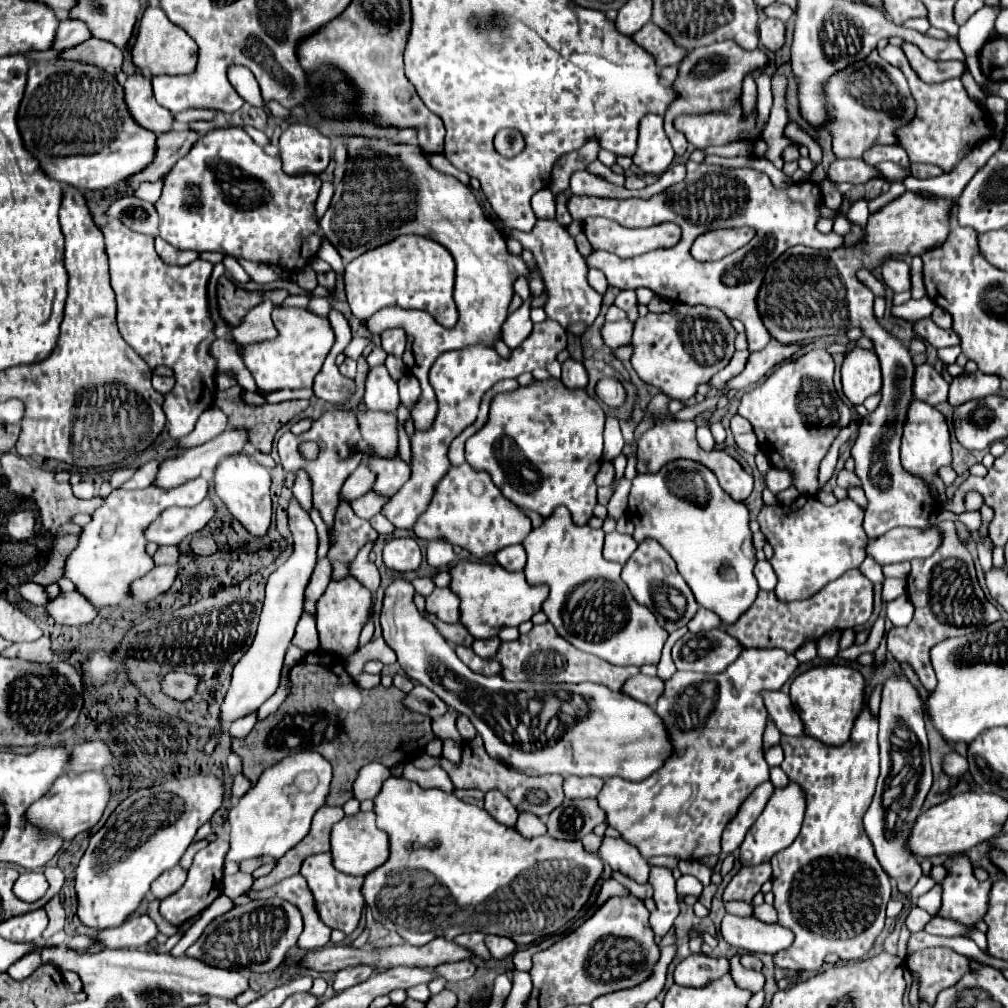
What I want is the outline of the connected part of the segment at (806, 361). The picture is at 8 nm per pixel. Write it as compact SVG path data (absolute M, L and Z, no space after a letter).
M811 350L781 364L759 388L745 392L739 404L739 414L751 422L761 452L773 466L791 468L795 472L795 488L807 496L817 494L819 464L837 432L851 422L849 406L835 392L833 368L829 352Z

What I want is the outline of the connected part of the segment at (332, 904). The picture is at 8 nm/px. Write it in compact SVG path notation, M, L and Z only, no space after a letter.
M323 852L317 856L309 856L309 860L305 860L305 864L301 866L301 874L307 880L315 902L317 902L317 912L319 918L329 926L329 928L337 928L345 934L351 934L361 918L361 910L365 906L365 900L361 896L361 884L363 878L361 876L349 876L343 872L337 872L331 864L331 854Z

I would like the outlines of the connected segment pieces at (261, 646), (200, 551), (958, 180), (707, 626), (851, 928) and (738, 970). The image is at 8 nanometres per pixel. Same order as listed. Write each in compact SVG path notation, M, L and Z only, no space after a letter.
M295 498L291 500L287 512L289 512L289 528L293 532L293 554L287 558L285 564L281 564L269 576L265 602L263 602L263 610L259 616L259 626L257 626L255 638L253 638L251 646L247 648L247 652L241 656L241 660L233 668L231 686L229 686L229 690L221 702L221 708L219 708L219 724L203 748L205 754L215 752L219 736L225 730L225 726L255 712L279 688L283 658L285 658L287 646L293 638L295 626L303 612L303 592L305 592L311 572L315 568L315 554L317 554L317 532L315 532L315 524L311 522L309 514L297 504Z
M195 536L195 538L191 538L189 546L191 546L193 554L197 554L197 556L209 556L209 554L215 554L215 552L217 552L217 544L215 544L213 540L205 538L205 536L199 536L199 538Z
M987 138L983 140L979 146L975 146L975 150L961 160L953 170L943 172L937 178L929 178L929 180L919 180L919 178L905 178L905 188L911 192L919 192L919 190L927 190L933 192L935 196L941 198L957 198L963 188L967 186L967 182L975 176L975 172L979 172L985 166L985 160L989 160L991 152L997 150L1001 144L995 138Z
M699 608L697 614L693 616L693 620L689 620L687 628L689 628L691 632L699 632L699 630L711 630L711 628L715 628L717 624L721 624L721 620L719 620L713 612L709 612L707 608Z
M863 702L851 738L845 744L828 747L809 736L781 736L779 744L785 752L783 772L805 790L807 810L799 836L785 852L777 852L771 860L779 924L795 934L793 944L785 952L779 952L773 962L783 970L819 970L827 954L837 954L841 960L861 960L875 946L875 938L885 926L885 906L891 898L891 880L883 872L861 822L879 776L878 719L871 714L867 702Z
M736 954L730 959L730 974L733 976L733 982L743 988L743 990L749 990L749 992L759 992L765 984L765 976L761 972L755 972L755 970L747 970L739 964L739 955Z

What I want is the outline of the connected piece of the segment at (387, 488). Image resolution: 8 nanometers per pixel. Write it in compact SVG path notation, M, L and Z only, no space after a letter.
M369 456L367 466L377 474L377 482L373 490L379 494L387 494L387 496L393 496L411 476L409 464L405 464L397 456L393 460L381 460L381 458Z

